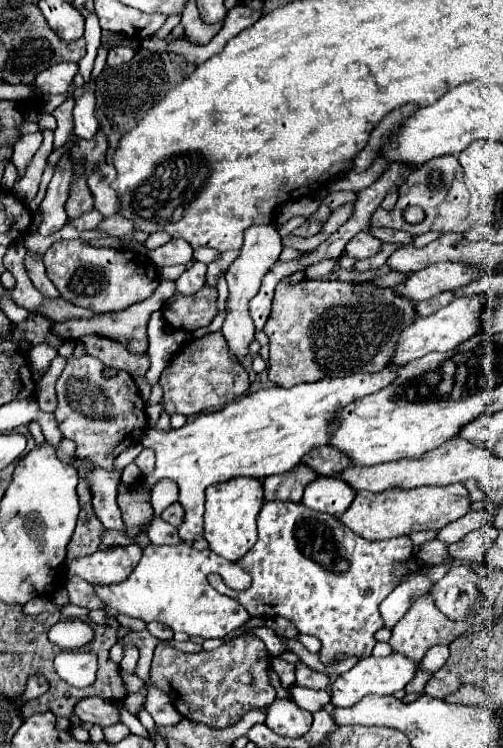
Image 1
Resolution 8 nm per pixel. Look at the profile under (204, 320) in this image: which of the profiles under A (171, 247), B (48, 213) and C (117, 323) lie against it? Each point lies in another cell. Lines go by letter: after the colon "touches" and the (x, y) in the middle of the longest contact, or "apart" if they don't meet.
A: apart
B: apart
C: touches (166, 300)

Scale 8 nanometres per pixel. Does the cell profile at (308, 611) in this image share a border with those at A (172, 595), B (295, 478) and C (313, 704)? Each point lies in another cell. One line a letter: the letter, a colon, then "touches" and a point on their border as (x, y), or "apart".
A: touches (230, 586)
B: touches (284, 500)
C: apart

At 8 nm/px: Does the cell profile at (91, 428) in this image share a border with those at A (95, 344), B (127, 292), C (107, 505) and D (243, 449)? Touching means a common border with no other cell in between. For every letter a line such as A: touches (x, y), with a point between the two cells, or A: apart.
A: touches (135, 384)
B: apart
C: touches (124, 451)
D: touches (142, 436)

